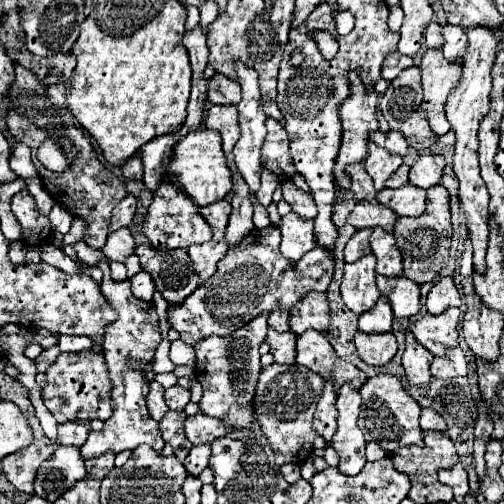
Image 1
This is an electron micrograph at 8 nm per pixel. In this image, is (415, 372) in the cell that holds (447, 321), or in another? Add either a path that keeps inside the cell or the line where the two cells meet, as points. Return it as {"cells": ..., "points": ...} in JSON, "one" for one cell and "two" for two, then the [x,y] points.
{"cells":"two","points":[[408,328],[415,336],[415,339],[425,349],[428,349],[429,353],[434,355],[434,358]]}

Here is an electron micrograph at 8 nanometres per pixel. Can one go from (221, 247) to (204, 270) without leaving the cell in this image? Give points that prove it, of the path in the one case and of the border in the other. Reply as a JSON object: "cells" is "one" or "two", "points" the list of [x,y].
{"cells":"one","points":[[211,261]]}

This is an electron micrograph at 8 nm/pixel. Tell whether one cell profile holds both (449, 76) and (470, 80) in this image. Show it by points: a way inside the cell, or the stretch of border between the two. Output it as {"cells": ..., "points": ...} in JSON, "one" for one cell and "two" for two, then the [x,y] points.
{"cells":"two","points":[[451,130],[449,120],[446,116],[445,107],[448,103],[449,95],[452,95],[453,89],[459,86],[462,75],[462,62]]}

